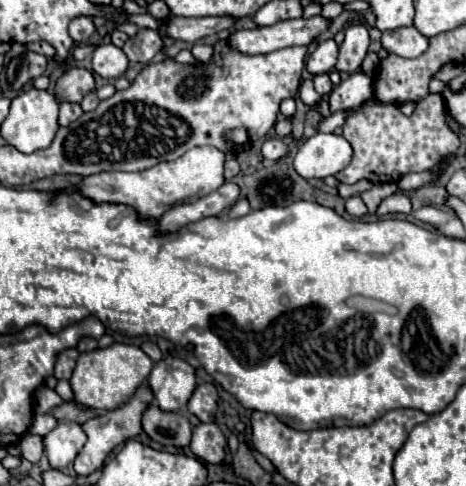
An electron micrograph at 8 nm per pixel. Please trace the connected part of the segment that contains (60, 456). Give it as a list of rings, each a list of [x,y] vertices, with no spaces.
[[[61,421],[51,433],[43,437],[43,441],[51,467],[61,469],[75,459],[75,455],[81,451],[83,443],[87,441],[87,435],[83,433],[81,425],[71,421]]]

